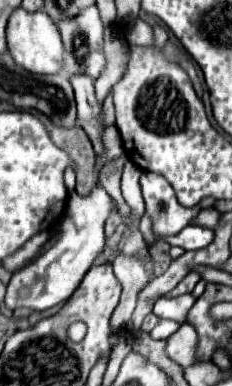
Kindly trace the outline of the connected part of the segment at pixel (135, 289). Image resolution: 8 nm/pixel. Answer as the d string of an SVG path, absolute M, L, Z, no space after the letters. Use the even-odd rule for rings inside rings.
M122 252L116 254L112 266L114 266L114 276L122 284L122 300L118 306L118 314L114 314L112 320L114 326L126 326L128 324L126 320L134 310L138 294L154 278L154 270L152 272L146 270L144 262L138 256L128 256Z

